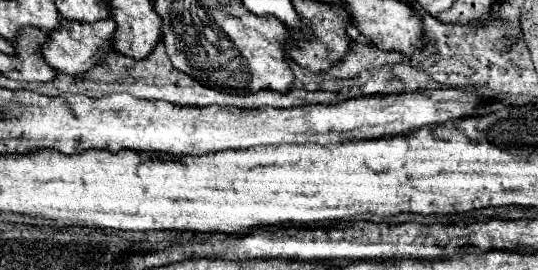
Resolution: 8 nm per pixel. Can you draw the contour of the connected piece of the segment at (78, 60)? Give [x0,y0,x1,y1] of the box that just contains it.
[41,19,115,75]

